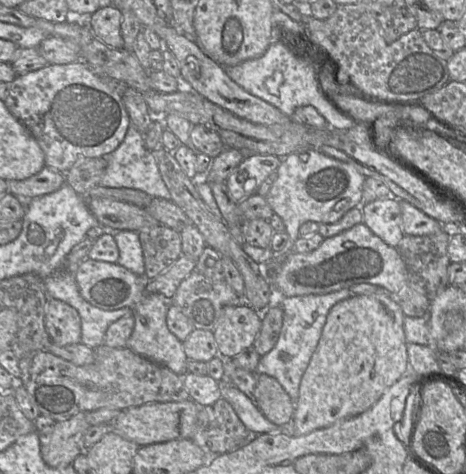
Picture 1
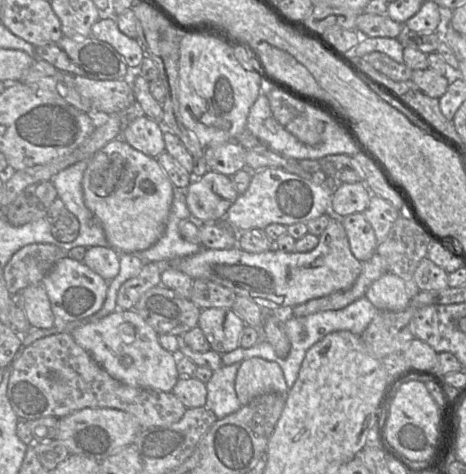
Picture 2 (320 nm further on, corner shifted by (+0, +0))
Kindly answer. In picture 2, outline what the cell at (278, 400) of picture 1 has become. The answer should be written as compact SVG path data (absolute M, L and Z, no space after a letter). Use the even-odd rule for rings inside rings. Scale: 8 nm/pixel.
M251 357L243 360L239 366L235 379L235 391L243 406L267 393L279 393L286 398L289 389L283 371L277 363Z

